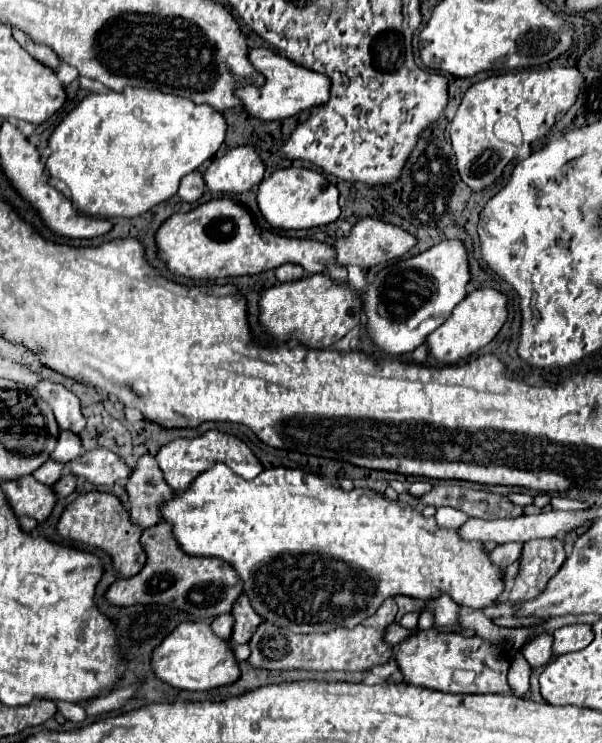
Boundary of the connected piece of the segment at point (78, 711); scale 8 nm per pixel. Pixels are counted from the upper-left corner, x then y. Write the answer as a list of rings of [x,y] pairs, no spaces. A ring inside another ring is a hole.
[[[57,702],[59,712],[71,720],[71,722],[83,722],[85,720],[85,710],[79,704],[71,704],[71,702]]]

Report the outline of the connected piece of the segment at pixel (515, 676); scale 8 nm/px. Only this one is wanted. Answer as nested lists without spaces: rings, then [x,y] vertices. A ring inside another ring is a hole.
[[[515,654],[515,658],[511,660],[511,670],[509,670],[509,686],[513,690],[515,696],[523,694],[529,690],[529,676],[531,676],[531,666],[529,662],[523,658],[523,654]]]

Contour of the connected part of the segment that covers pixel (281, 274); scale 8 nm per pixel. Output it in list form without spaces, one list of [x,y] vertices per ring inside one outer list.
[[[283,264],[275,270],[275,276],[279,282],[291,282],[291,280],[297,280],[303,276],[303,268],[299,264]]]

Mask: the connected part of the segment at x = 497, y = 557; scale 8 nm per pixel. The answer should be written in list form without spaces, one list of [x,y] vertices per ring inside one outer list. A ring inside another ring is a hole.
[[[509,542],[509,544],[499,544],[493,552],[489,552],[489,558],[495,566],[499,566],[501,570],[505,570],[509,564],[513,564],[515,560],[519,560],[523,550],[521,542]]]

